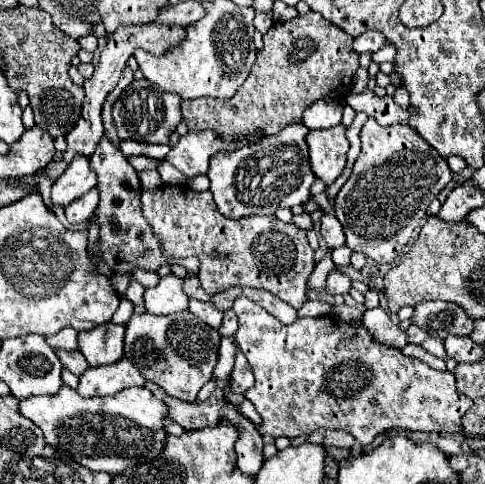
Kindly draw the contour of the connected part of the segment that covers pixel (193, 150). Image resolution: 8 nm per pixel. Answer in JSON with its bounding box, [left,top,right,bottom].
[167,131,265,177]

